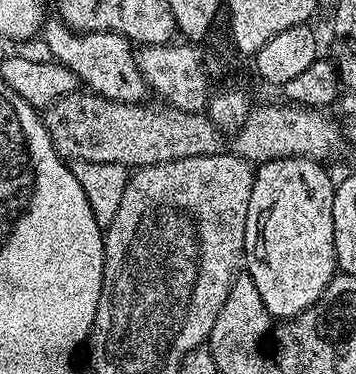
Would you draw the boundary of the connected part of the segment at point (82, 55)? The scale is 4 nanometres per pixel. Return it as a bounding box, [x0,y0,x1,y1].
[43,20,147,102]

